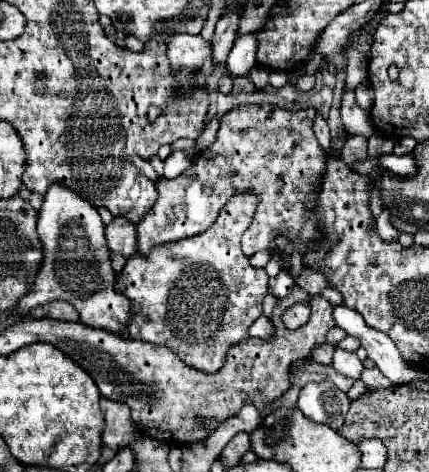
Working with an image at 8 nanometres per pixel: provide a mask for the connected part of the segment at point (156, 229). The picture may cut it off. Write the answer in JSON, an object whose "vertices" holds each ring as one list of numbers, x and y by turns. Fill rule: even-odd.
{"vertices":[[244,106,244,108,236,108,228,112,220,122,216,142,206,152,200,154,200,158,192,164,192,168,188,168,174,180,160,178,156,182,158,200,136,226,138,254,148,256,148,252,154,246,190,238,208,230,212,226,212,220,220,212,220,208,224,208,226,200,234,196,236,192,244,192,244,190,256,192,260,196,260,204,258,204,252,228,248,228,242,235,242,252,246,256,252,256,260,250,270,250,270,252,282,250,284,254,292,256,296,248,302,248,298,252,306,254,308,248,312,248,316,242,322,240,322,232,318,228,320,220,316,216,316,208,318,208,316,192,326,172,326,152,318,146,318,140,312,130,314,116,316,116,314,108,288,112,288,110,280,110,274,106]]}

